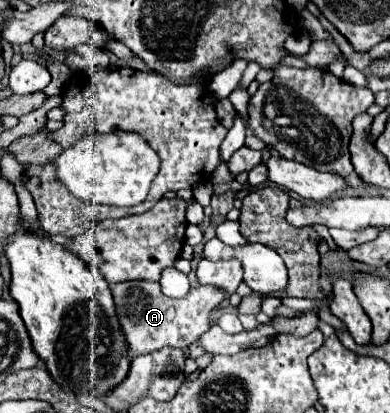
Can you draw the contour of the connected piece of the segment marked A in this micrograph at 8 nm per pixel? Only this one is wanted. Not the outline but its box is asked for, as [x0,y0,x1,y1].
[109,281,225,357]

